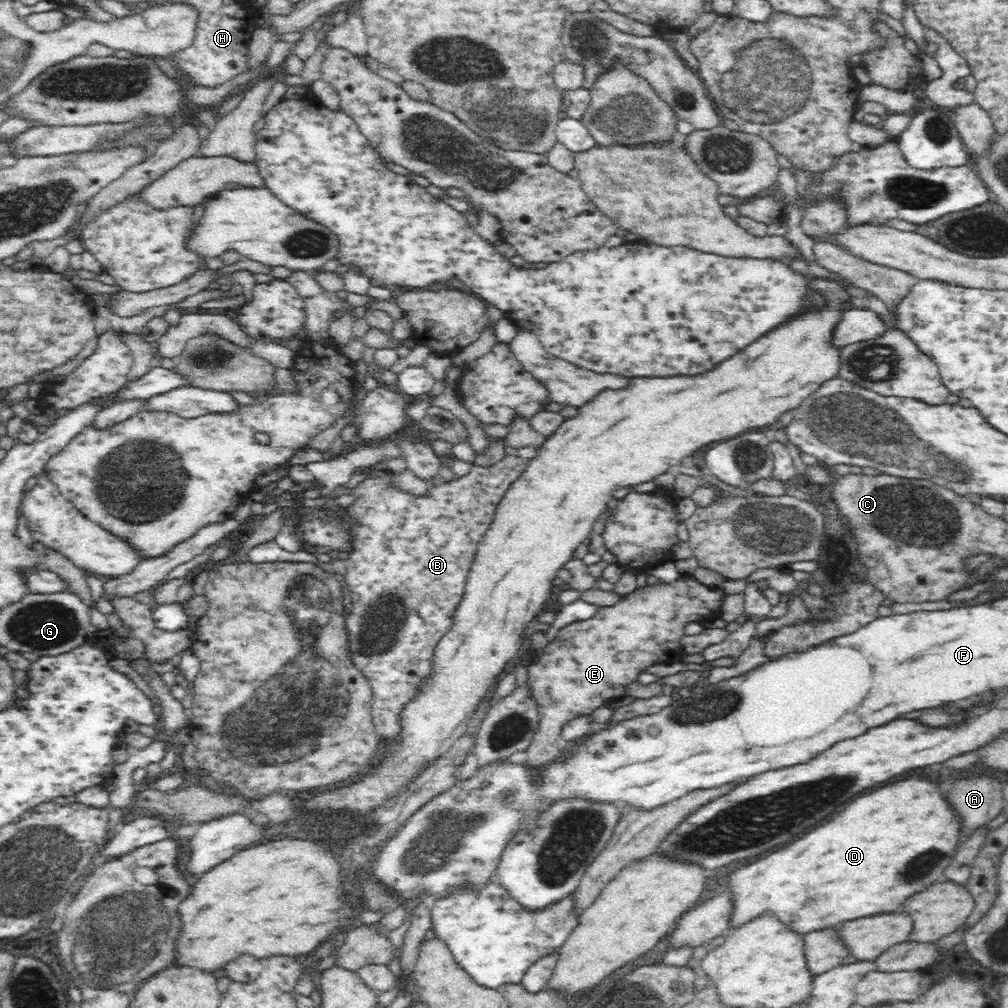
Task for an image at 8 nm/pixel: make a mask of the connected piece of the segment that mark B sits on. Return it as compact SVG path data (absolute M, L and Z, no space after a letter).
M507 454L493 466L473 464L468 474L452 482L431 481L423 494L402 490L397 486L396 475L381 463L372 467L376 469L374 476L354 487L355 500L350 506L323 515L323 522L347 526L350 552L345 555L347 572L344 581L352 592L348 596L352 597L353 610L345 615L344 626L348 630L346 636L350 638L354 668L366 676L371 688L371 716L381 738L394 738L398 734L398 712L430 671L434 648L450 628L454 606L462 600L476 546L493 522L497 504L522 474L527 462L522 455Z

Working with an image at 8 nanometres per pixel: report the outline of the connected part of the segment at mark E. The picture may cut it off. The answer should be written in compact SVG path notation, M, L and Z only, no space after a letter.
M692 574L680 576L673 584L660 582L655 586L637 587L623 597L622 602L614 606L599 607L594 618L580 620L568 624L558 632L558 636L543 648L538 660L527 667L527 683L531 686L533 696L537 700L540 722L530 746L526 750L529 766L542 766L562 750L562 727L576 716L594 712L600 706L607 706L611 701L625 696L629 684L637 680L637 676L646 668L660 661L672 663L676 654L682 654L680 638L688 622L696 622L701 616L720 613L726 592L721 587L710 588L696 582Z

